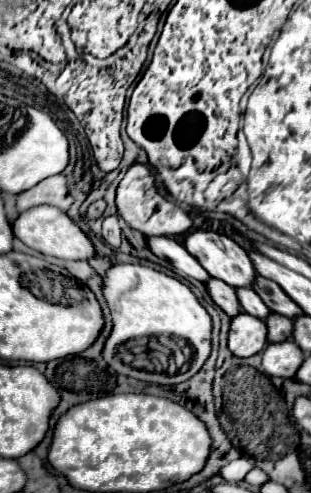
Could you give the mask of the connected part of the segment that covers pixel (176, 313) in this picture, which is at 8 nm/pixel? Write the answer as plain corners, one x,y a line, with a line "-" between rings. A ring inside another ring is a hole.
113,264
103,280
103,296
111,310
113,330
103,346
103,358
117,372
153,384
179,384
195,376
211,352
211,316
199,304
195,294
187,284
179,282
173,276
157,272
141,264
-
149,336
179,336
185,338
193,350
193,364
177,374
167,372
149,372
147,368
119,368
117,366
117,348
127,340
149,338

